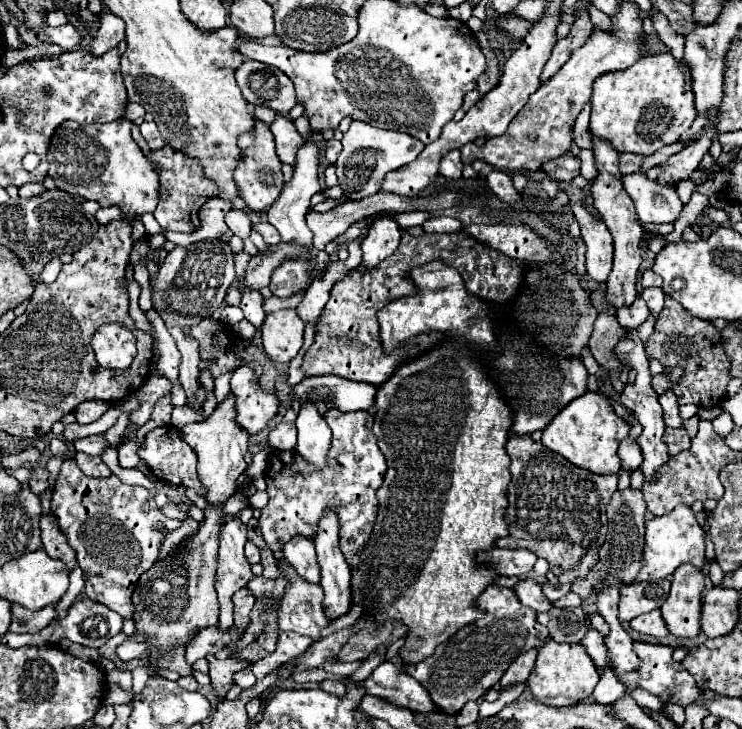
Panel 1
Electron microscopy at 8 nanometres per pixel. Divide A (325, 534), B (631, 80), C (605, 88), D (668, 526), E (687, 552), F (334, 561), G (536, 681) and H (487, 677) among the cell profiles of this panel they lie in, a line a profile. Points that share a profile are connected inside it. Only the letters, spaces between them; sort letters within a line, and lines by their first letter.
A F
B C
D E
G
H

